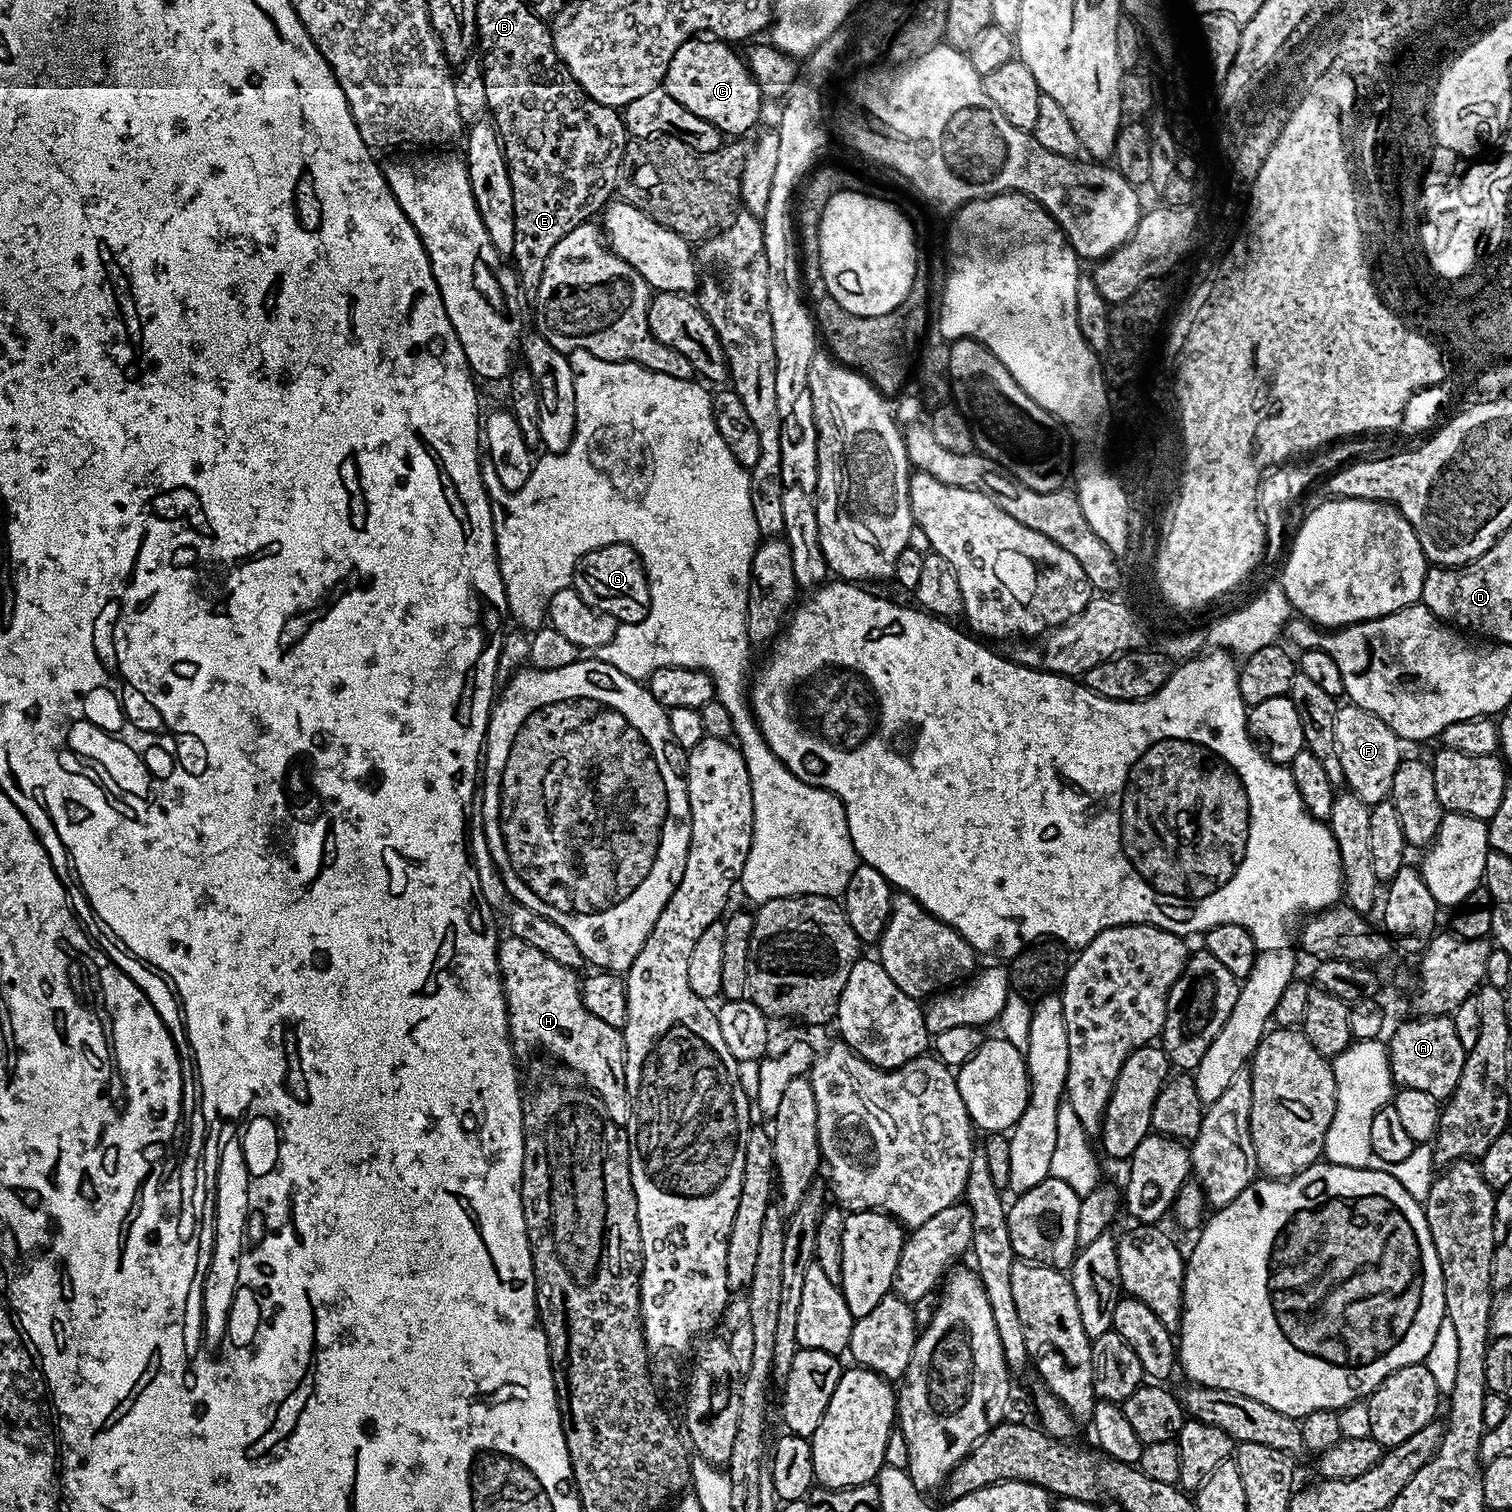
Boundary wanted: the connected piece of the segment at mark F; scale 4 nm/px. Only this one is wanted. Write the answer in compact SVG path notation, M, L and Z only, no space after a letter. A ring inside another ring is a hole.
M1359 703L1337 707L1334 718L1334 738L1338 742L1338 758L1342 762L1344 784L1369 806L1392 795L1394 770L1398 770L1402 753L1401 737L1373 709ZM1357 704L1357 705L1356 705ZM1359 706L1361 708L1359 708Z

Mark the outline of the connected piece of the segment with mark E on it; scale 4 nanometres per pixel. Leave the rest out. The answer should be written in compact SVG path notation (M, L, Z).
M532 60L532 62L526 62L526 64L522 64L522 78L520 80L514 80L510 86L514 88L512 90L512 94L510 96L486 96L483 103L486 107L489 108L490 111L493 112L493 116L490 116L491 123L496 125L496 133L500 136L500 145L502 146L502 150L504 151L504 161L506 162L506 166L508 167L508 177L510 178L510 190L514 190L514 250L512 251L510 257L510 263L513 268L516 270L516 276L520 280L520 287L523 289L525 293L532 294L535 293L536 288L540 284L540 279L542 278L542 270L546 270L546 258L550 258L550 250L554 250L554 246L558 246L558 242L562 242L562 238L566 238L566 234L570 234L570 230L574 230L580 224L589 223L593 219L592 215L599 213L601 209L605 207L613 199L614 193L612 191L617 191L618 181L622 176L622 165L624 163L624 148L628 145L628 141L630 139L628 134L628 129L624 126L624 118L623 115L615 108L607 108L606 106L602 106L598 102L594 102L589 98L588 95L585 94L582 89L580 89L580 83L575 80L572 75L567 70L561 71L561 76L555 76L556 72L553 71L553 68L548 65L548 62L544 62L544 60Z

